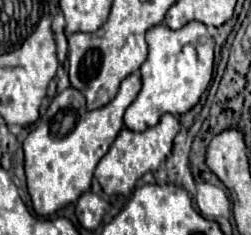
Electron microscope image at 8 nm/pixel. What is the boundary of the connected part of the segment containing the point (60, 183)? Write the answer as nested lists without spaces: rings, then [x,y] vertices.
[[[133,72],[121,82],[117,96],[107,106],[101,106],[97,110],[87,110],[85,96],[71,86],[51,100],[37,128],[31,130],[23,142],[27,190],[37,214],[49,216],[59,208],[75,202],[83,192],[91,188],[93,170],[117,138],[123,126],[123,114],[127,106],[137,98],[139,90],[141,74]]]

